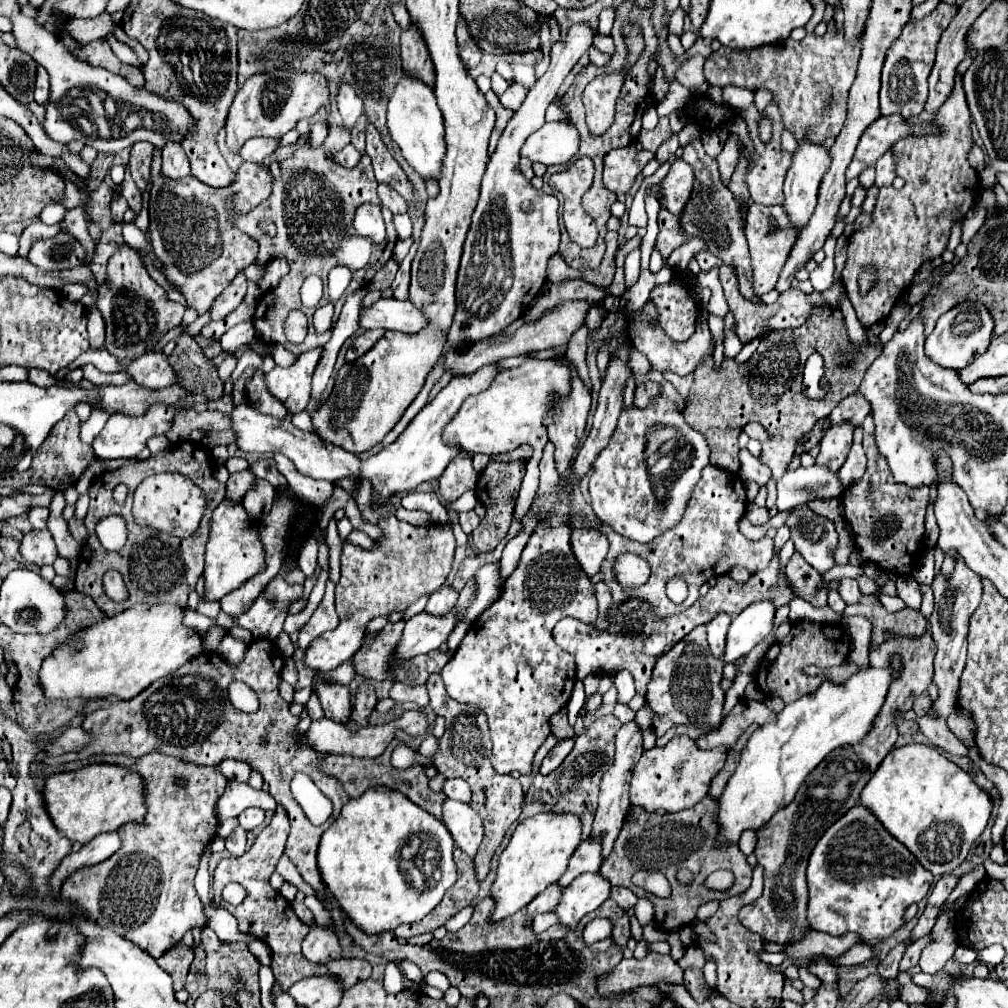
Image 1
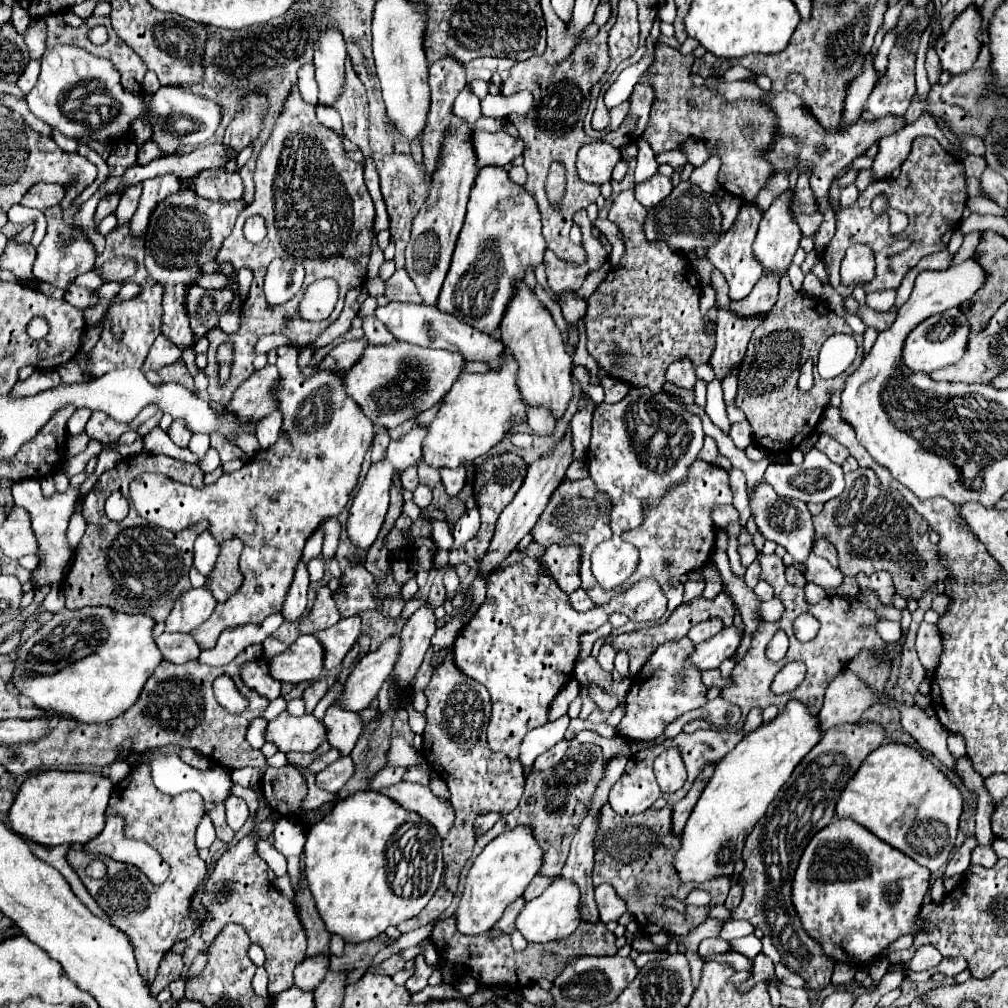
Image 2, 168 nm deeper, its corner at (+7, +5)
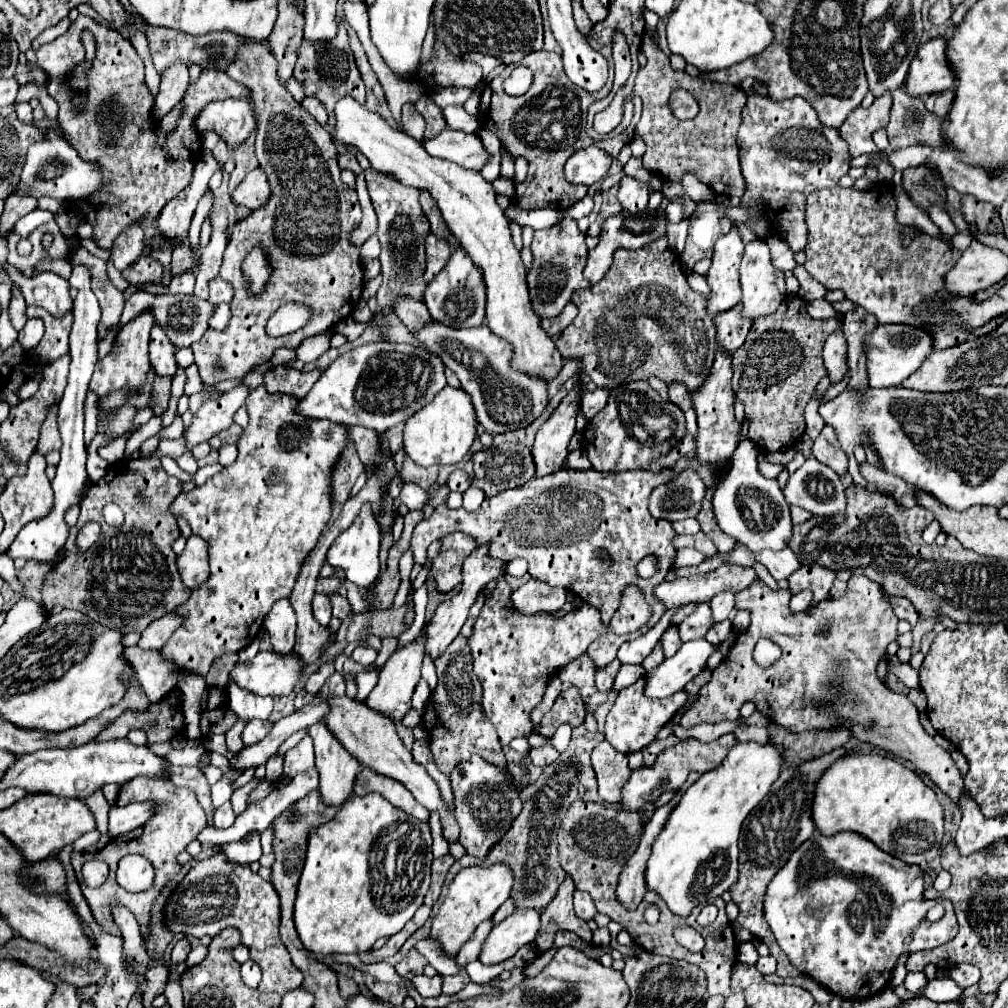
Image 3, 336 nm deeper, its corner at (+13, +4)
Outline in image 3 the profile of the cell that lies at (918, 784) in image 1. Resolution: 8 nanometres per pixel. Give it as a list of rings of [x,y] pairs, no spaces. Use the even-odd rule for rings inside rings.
[[[851,753],[831,763],[815,783],[811,819],[827,837],[841,831],[859,833],[909,865],[933,861],[941,851],[943,807],[935,791],[911,769],[889,757]]]

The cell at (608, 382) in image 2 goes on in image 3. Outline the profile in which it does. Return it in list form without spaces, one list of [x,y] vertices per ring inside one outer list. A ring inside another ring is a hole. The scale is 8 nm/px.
[[[597,389],[597,391],[587,391],[585,393],[585,399],[581,399],[581,411],[587,419],[593,419],[607,403],[607,397],[609,397],[609,391],[605,389]]]

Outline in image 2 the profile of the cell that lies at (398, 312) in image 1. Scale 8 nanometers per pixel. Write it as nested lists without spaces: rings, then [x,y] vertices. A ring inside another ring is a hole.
[[[389,302],[387,306],[378,306],[375,310],[375,316],[385,328],[397,338],[405,340],[409,344],[417,346],[429,346],[429,348],[445,348],[445,350],[461,350],[467,360],[487,360],[491,368],[499,368],[499,354],[503,352],[503,344],[499,342],[497,336],[493,334],[483,334],[465,322],[459,322],[453,314],[441,312],[435,306],[427,304],[411,304],[411,302]]]

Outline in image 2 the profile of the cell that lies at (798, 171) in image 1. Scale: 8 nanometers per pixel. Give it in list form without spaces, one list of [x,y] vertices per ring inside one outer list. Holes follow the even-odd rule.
[[[789,188],[785,192],[781,192],[773,204],[765,210],[763,214],[763,220],[759,224],[759,232],[757,232],[757,238],[753,242],[753,252],[755,252],[755,258],[759,258],[759,262],[763,262],[763,268],[765,270],[771,270],[771,272],[779,272],[781,276],[787,272],[791,260],[793,260],[793,254],[795,250],[799,248],[799,240],[801,240],[801,228],[799,224],[795,222],[793,218],[793,202],[795,202],[795,190]]]

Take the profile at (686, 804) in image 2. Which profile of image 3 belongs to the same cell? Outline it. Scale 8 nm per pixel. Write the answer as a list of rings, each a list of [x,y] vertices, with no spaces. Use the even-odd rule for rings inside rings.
[[[673,801],[659,807],[653,813],[653,819],[645,825],[641,841],[635,849],[635,853],[631,855],[631,859],[625,863],[621,875],[619,875],[619,885],[617,885],[617,901],[627,909],[627,911],[635,911],[637,905],[641,903],[643,895],[645,895],[645,863],[649,859],[649,851],[651,851],[651,843],[657,837],[657,831],[661,831],[665,819],[669,817],[669,811],[673,809]]]

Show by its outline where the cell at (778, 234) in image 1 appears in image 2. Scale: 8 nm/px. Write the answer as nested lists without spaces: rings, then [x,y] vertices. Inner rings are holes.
[[[745,202],[745,204],[741,206],[741,210],[739,210],[739,216],[737,216],[735,222],[731,224],[731,228],[729,228],[729,230],[721,236],[721,240],[719,240],[713,248],[709,248],[707,254],[705,254],[705,258],[707,258],[715,268],[719,268],[719,270],[725,274],[725,278],[727,278],[727,282],[729,282],[729,296],[731,296],[731,300],[741,300],[741,298],[745,298],[745,296],[751,292],[751,288],[755,286],[755,282],[761,278],[761,274],[763,274],[763,266],[761,266],[761,262],[755,258],[755,254],[753,254],[753,240],[755,240],[759,222],[761,222],[761,210],[759,210],[755,204]]]

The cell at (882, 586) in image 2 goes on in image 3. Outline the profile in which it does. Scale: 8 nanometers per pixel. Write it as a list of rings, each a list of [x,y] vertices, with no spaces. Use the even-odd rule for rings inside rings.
[[[853,575],[847,583],[847,593],[841,599],[825,599],[809,613],[791,613],[789,611],[791,591],[779,589],[771,591],[765,583],[757,581],[747,591],[735,595],[735,609],[751,609],[751,623],[749,627],[737,637],[735,647],[731,647],[729,655],[721,661],[717,669],[713,669],[713,677],[707,685],[701,687],[697,703],[681,717],[681,727],[691,729],[699,723],[717,723],[717,721],[735,721],[739,717],[739,709],[745,701],[753,701],[757,711],[767,715],[777,725],[789,731],[809,731],[809,729],[833,729],[833,727],[849,727],[851,737],[859,743],[867,743],[879,749],[893,753],[895,757],[903,757],[911,761],[919,771],[927,773],[929,779],[953,801],[959,803],[967,789],[963,785],[963,775],[955,767],[951,755],[935,743],[935,739],[921,727],[919,711],[907,699],[907,695],[893,693],[877,679],[877,663],[885,657],[885,649],[891,641],[897,639],[897,615],[893,613],[889,601],[883,599],[883,587],[865,579],[861,575]],[[831,625],[829,635],[821,637],[819,627]],[[759,637],[767,637],[781,647],[781,657],[771,667],[759,667],[753,659],[753,647]],[[805,637],[805,645],[797,645],[799,639]],[[845,717],[845,721],[843,721]]]

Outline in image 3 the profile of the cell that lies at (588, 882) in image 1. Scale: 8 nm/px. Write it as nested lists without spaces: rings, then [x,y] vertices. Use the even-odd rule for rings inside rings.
[[[515,911],[487,935],[479,961],[483,965],[503,963],[523,945],[531,945],[539,931],[539,911]]]

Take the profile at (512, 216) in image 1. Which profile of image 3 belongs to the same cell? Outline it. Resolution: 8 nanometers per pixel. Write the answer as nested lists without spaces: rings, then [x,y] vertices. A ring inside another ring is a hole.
[[[459,247],[453,251],[447,267],[427,285],[425,305],[435,321],[445,327],[463,329],[463,327],[479,327],[485,319],[485,283],[481,279],[481,271],[473,267],[471,259]]]

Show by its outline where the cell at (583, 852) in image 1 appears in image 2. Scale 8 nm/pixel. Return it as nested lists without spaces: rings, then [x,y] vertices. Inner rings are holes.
[[[537,874],[535,878],[533,878],[533,882],[531,882],[531,886],[527,886],[527,890],[525,890],[525,898],[527,900],[531,900],[531,898],[535,898],[535,896],[539,896],[551,882],[553,882],[555,878],[551,878],[551,876],[543,876],[543,874]]]

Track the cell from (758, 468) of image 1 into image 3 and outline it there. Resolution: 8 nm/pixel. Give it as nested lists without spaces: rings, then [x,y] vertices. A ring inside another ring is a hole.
[[[813,457],[789,477],[783,495],[789,505],[797,505],[811,515],[845,515],[847,497],[839,475]]]

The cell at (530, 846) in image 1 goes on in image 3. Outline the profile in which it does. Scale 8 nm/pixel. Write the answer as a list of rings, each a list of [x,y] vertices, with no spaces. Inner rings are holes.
[[[501,863],[487,869],[481,869],[481,867],[461,869],[455,875],[455,879],[449,883],[445,901],[433,919],[429,937],[441,945],[447,957],[455,957],[461,945],[473,935],[477,925],[483,923],[485,919],[491,919],[493,913],[507,901],[511,887],[513,887],[513,871],[509,871],[509,867]]]

